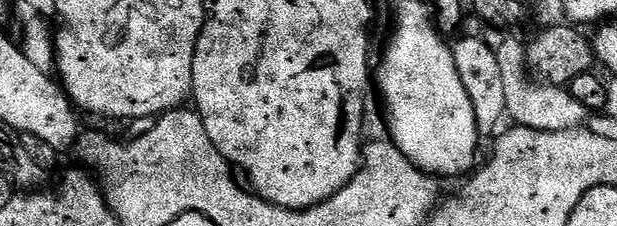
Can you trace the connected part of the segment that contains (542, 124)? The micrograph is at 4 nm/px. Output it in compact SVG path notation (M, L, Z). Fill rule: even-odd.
M490 28L490 31L484 34L486 44L496 50L503 67L507 117L513 119L512 122L519 127L547 132L581 127L587 121L587 109L574 98L569 89L528 78L527 45L512 33L514 32L504 28Z

